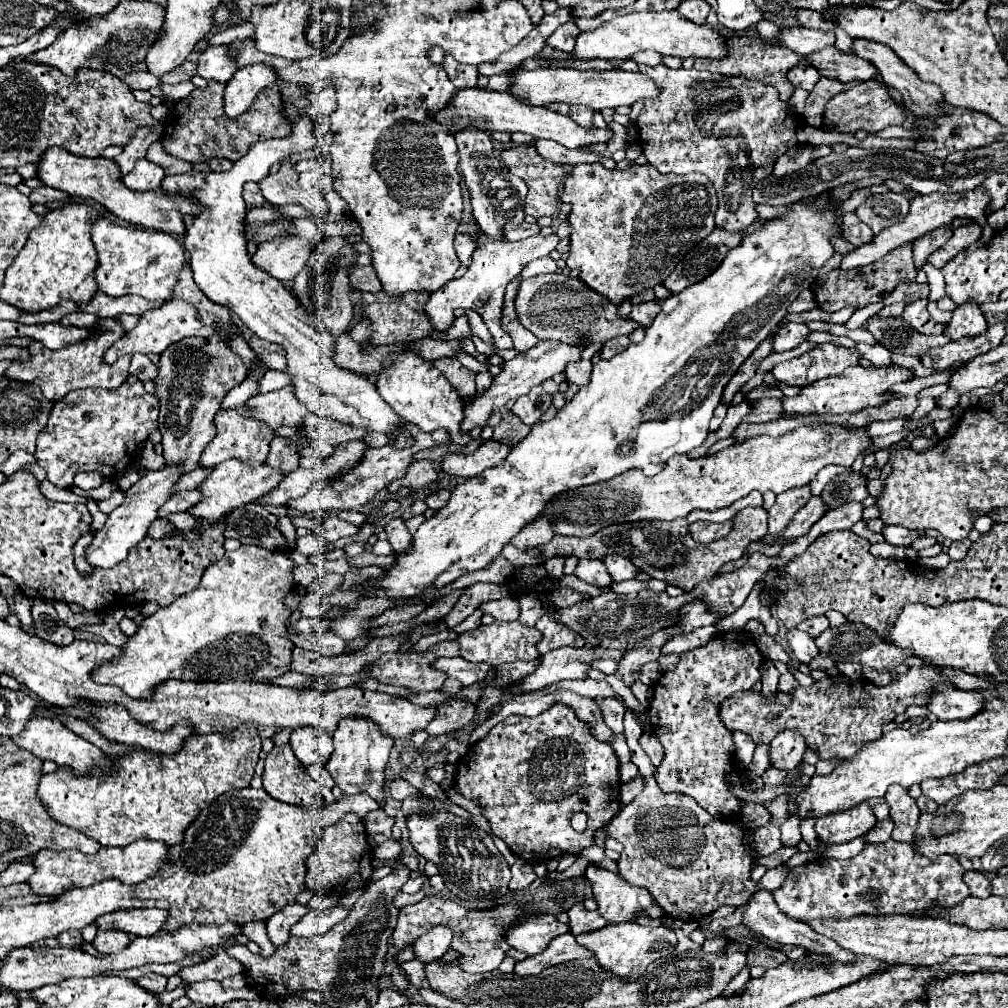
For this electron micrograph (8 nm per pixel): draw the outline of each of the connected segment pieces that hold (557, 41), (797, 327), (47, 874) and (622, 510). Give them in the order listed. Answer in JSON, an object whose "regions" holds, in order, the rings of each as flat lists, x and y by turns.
{"regions":[[[566,22,564,26,560,26,546,42,558,50,564,50,564,52,572,52,574,50,574,42,578,38,580,30,578,26,574,26,574,22]],[[782,322,782,326,778,328,778,332,774,334,772,340,772,350,774,352,786,352,796,348,798,344,802,344,806,340,806,336,810,334,806,324,796,324,796,322]],[[138,840,130,846,122,846,122,848,100,848,96,854,88,856,82,854,78,850,62,850,62,852,54,852,54,850,40,850,32,864,36,866,36,874,32,874,26,884,30,884,32,894,40,894,40,896,54,896,60,894,68,884,74,886,90,886,94,882,102,882,104,878,116,878,122,884,138,884,150,876,154,876,154,872,166,864,166,844,162,842,154,842,154,840]],[[826,422,814,424,814,426,804,424,776,438,774,436,750,438,744,444,730,446,714,456,702,456,692,460,686,454,678,454,666,462,662,472,650,478,644,476,640,470,628,470,608,482,570,490,570,494,568,492,560,494,554,502,550,502,546,516,552,518,554,532,560,532,566,536,588,536,588,534,596,534,600,528,608,524,638,522,638,520,676,520,676,518,688,516,692,510,698,510,698,508,714,512,720,508,728,508,736,500,748,496,752,490,758,490,762,494,768,490,774,494,782,494,790,488,808,486,808,482,828,464,850,468,854,460,862,454,862,450,866,450,870,444,872,444,872,438,866,434,866,428,852,428,852,426,826,424]]]}

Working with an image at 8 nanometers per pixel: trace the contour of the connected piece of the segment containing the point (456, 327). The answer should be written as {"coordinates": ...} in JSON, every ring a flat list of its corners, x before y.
{"coordinates":[[461,316,456,319,450,330,446,332,434,330,430,337,435,340,453,340,459,339,464,335,472,335,472,331,469,328,467,318,465,316]]}

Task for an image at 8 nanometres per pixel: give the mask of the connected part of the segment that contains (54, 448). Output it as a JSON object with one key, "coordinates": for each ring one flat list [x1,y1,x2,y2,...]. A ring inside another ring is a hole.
{"coordinates":[[128,376,126,382,116,390,74,390,66,394,62,400,54,402,54,408,48,416,48,424,36,440,36,462,40,468,46,470,48,480,58,488,70,488,78,472,98,472,106,478,116,478,124,474,132,460,136,460,138,444,144,442,158,428,158,408,158,398,148,394,142,382,134,376]]}

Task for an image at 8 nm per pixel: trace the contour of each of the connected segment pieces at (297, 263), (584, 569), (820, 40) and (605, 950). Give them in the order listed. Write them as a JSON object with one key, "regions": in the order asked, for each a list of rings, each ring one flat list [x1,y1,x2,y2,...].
{"regions":[[[284,218,284,220,290,220,294,222,294,230,282,238,276,238,272,242,264,242,258,246,256,254,252,256,252,262,254,266,262,268,266,274,270,274,272,278,280,280,280,282,290,282,294,280,294,276,306,266,308,258,312,256,312,250,314,250,314,242,318,242,322,236,318,224,312,220,312,218]],[[580,560,576,570,574,570,574,576,578,576,580,580,588,582,588,584,594,584,594,586,600,586,600,588,608,588,612,584,612,578,608,576,606,572,606,566,602,560]],[[786,28,780,32,778,44,794,50,800,56,808,56,814,50,832,46,836,42,834,32,824,30,808,30,808,28]],[[624,922,624,924,608,924,600,930,594,932,586,932,586,934,578,934,576,942,584,948,588,948,590,952,594,952,596,962,608,970,610,974,632,982,636,980,640,974,646,972,648,964,668,956,674,952,676,946,676,932,672,928,660,926,660,928,652,928,652,926,640,926,636,922]]]}

